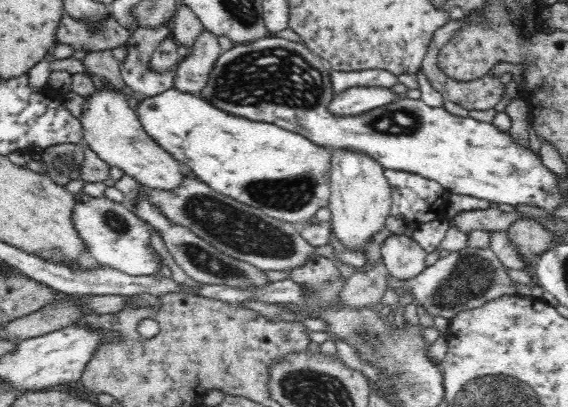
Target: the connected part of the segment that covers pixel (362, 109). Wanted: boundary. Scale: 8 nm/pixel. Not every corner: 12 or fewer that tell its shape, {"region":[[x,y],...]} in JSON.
{"region":[[350,88],[328,104],[334,117],[352,117],[399,96],[388,88]]}

